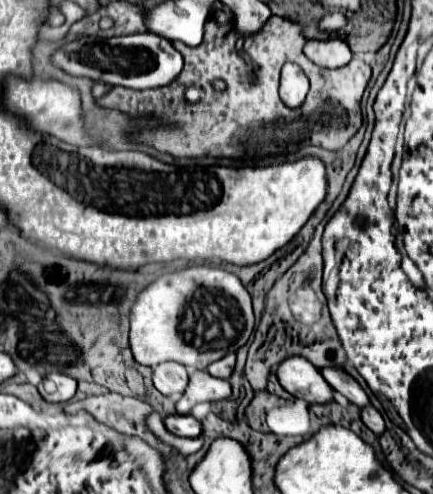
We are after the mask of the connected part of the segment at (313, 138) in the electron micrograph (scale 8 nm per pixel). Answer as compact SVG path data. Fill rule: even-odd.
M272 16L266 26L256 34L256 36L250 36L246 38L244 42L244 52L252 58L252 62L258 66L258 82L256 84L248 84L246 80L246 62L244 58L236 52L236 42L238 38L238 32L236 28L230 24L226 28L220 28L212 18L206 22L206 32L204 32L204 40L200 46L196 48L190 48L190 46L184 46L182 42L174 42L174 46L182 52L184 56L184 68L182 68L182 74L178 78L174 78L168 86L162 86L162 88L156 88L156 90L128 90L128 88L112 88L106 96L102 96L98 100L100 106L106 106L106 108L116 108L116 110L122 110L122 112L128 112L128 114L146 114L146 112L154 112L158 116L162 116L166 122L170 122L174 128L172 130L158 130L158 132L144 132L140 136L140 142L144 144L150 144L154 146L156 150L160 152L168 152L168 154L174 154L178 158L182 156L190 156L190 158L196 158L196 156L226 156L226 158L234 158L234 160L244 160L244 158L254 158L254 156L264 156L264 154L282 154L282 152L296 152L298 150L298 144L314 144L314 146L322 146L326 150L340 150L356 132L358 128L362 126L362 110L360 110L360 98L366 90L366 84L370 80L370 66L360 60L360 58L352 58L350 64L338 68L338 70L320 70L318 66L314 66L302 52L304 44L306 44L306 38L302 34L302 26L298 22L292 22L292 20L286 20L286 18L280 18L280 16ZM286 62L292 62L292 64L298 64L304 74L310 78L310 92L308 92L308 98L306 102L292 110L288 106L282 104L280 96L278 96L278 84L280 84L280 70ZM220 78L226 82L226 90L224 92L214 92L212 88L212 82ZM188 84L198 84L202 88L202 98L200 102L196 104L188 104L184 100L184 88Z

